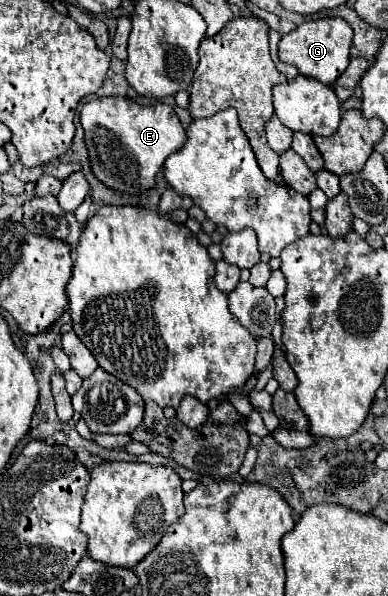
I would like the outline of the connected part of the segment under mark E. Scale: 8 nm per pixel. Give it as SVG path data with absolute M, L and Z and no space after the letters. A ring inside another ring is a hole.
M102 97L86 103L80 111L84 141L92 173L112 191L140 195L156 187L156 173L162 169L168 155L176 153L186 143L186 131L166 103L142 107L128 97Z

